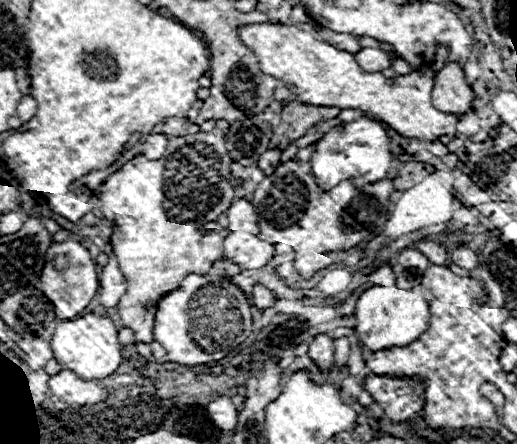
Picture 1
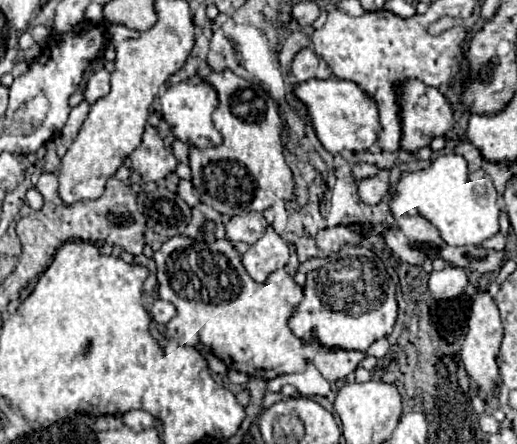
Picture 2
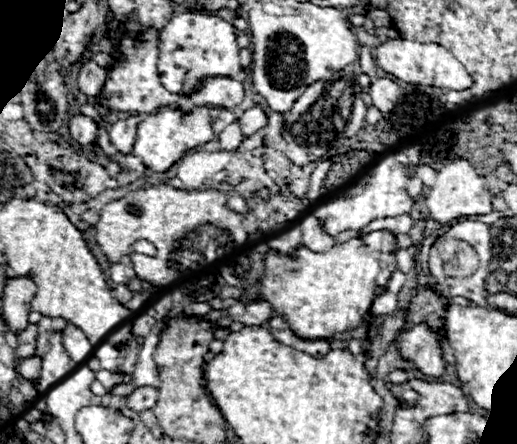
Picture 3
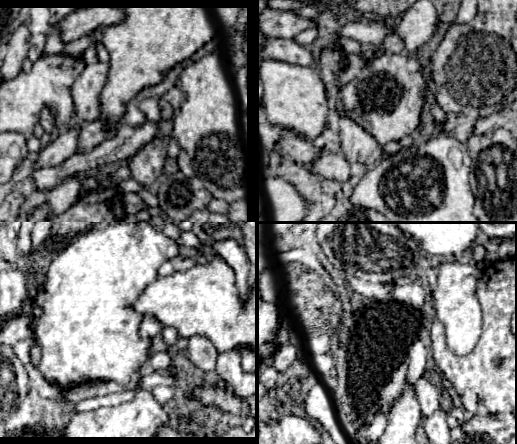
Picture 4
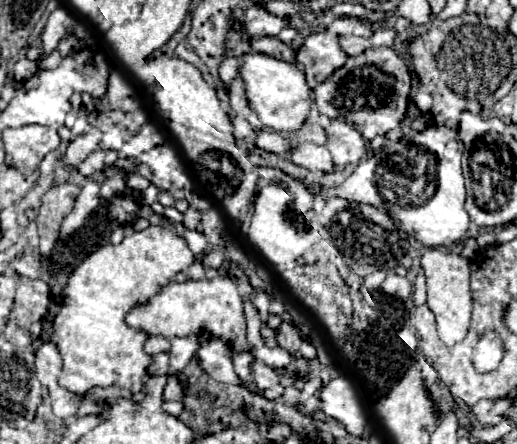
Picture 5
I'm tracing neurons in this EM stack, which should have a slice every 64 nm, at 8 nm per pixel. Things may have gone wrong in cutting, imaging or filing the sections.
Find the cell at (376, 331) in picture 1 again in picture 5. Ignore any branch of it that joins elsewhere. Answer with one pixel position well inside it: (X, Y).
(276, 90)

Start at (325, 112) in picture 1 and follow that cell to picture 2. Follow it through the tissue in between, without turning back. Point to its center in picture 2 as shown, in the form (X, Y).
(152, 161)

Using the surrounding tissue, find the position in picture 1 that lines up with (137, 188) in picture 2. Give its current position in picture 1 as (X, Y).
(272, 105)

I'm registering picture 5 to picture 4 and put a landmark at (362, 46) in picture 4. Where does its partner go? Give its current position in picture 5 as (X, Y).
(351, 41)

